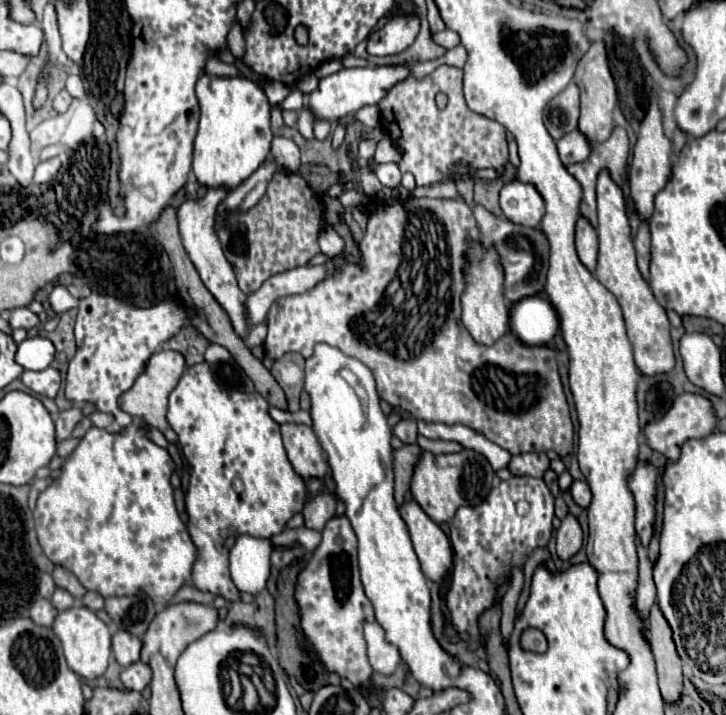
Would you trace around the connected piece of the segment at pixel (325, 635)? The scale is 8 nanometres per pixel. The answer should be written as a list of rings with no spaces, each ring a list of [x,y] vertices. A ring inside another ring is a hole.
[[[333,517],[323,529],[323,541],[313,551],[311,563],[299,573],[295,599],[301,611],[301,629],[307,635],[313,651],[321,663],[347,677],[355,687],[367,683],[373,669],[365,655],[363,621],[373,621],[373,605],[361,587],[361,575],[357,575],[357,537],[353,535],[349,519]]]

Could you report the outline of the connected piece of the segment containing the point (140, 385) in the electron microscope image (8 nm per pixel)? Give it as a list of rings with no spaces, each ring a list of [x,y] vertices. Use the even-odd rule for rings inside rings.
[[[157,351],[149,363],[147,363],[147,369],[137,377],[135,385],[125,391],[125,395],[121,395],[121,409],[133,417],[139,417],[143,419],[145,423],[149,423],[151,427],[157,427],[169,443],[177,443],[177,435],[175,431],[169,427],[167,419],[165,419],[165,413],[167,413],[167,397],[169,393],[175,389],[179,377],[183,375],[185,371],[185,357],[183,353],[179,351]]]

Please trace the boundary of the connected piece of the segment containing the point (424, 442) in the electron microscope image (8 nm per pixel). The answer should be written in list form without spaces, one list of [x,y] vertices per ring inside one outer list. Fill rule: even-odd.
[[[417,435],[417,445],[425,451],[431,451],[431,453],[457,453],[461,451],[463,447],[459,443],[453,443],[453,441],[433,441],[433,439],[427,439],[423,435]]]

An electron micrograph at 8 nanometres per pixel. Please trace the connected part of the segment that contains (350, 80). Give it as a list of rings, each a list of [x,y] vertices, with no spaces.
[[[359,67],[359,69],[339,69],[337,73],[333,75],[327,75],[319,81],[317,89],[309,93],[309,99],[307,99],[307,107],[313,115],[315,121],[339,121],[341,117],[345,115],[351,115],[355,111],[359,111],[361,107],[365,105],[375,105],[379,103],[387,91],[409,77],[409,67]]]

